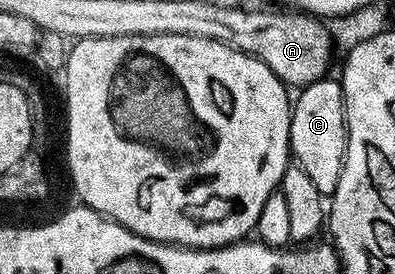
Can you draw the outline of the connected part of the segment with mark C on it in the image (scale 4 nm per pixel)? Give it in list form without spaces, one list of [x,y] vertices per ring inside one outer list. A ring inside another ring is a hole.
[[[325,78],[316,80],[313,84],[303,85],[299,92],[300,97],[297,100],[295,97],[292,104],[292,121],[290,122],[288,147],[295,163],[299,164],[302,170],[306,170],[306,175],[314,181],[314,186],[318,186],[318,190],[322,195],[328,198],[336,191],[338,178],[342,176],[344,155],[348,145],[348,123],[344,113],[344,88],[340,85],[339,79]]]

